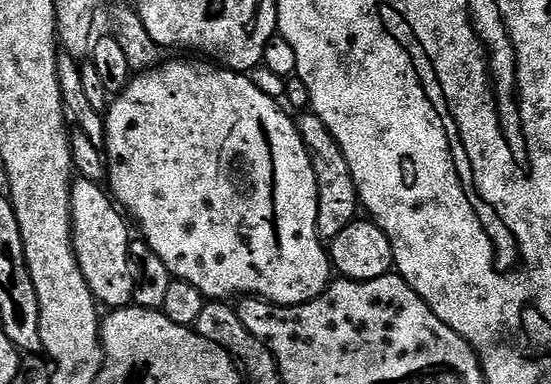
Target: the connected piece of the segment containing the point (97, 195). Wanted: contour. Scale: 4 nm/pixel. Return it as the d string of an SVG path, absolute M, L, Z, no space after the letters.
M85 179L71 184L70 214L74 224L74 254L95 301L110 311L127 308L134 300L134 276L130 270L132 234L127 218L99 182Z

